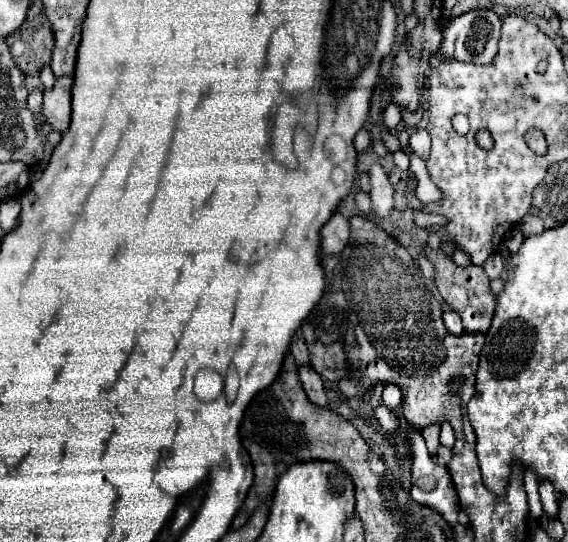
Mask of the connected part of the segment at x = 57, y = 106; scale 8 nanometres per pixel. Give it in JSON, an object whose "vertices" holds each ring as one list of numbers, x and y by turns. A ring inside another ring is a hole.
{"vertices":[[63,75,55,79,53,89,43,91,43,113,47,123,51,123,51,127,61,133,69,127,71,119,71,85,73,77]]}

